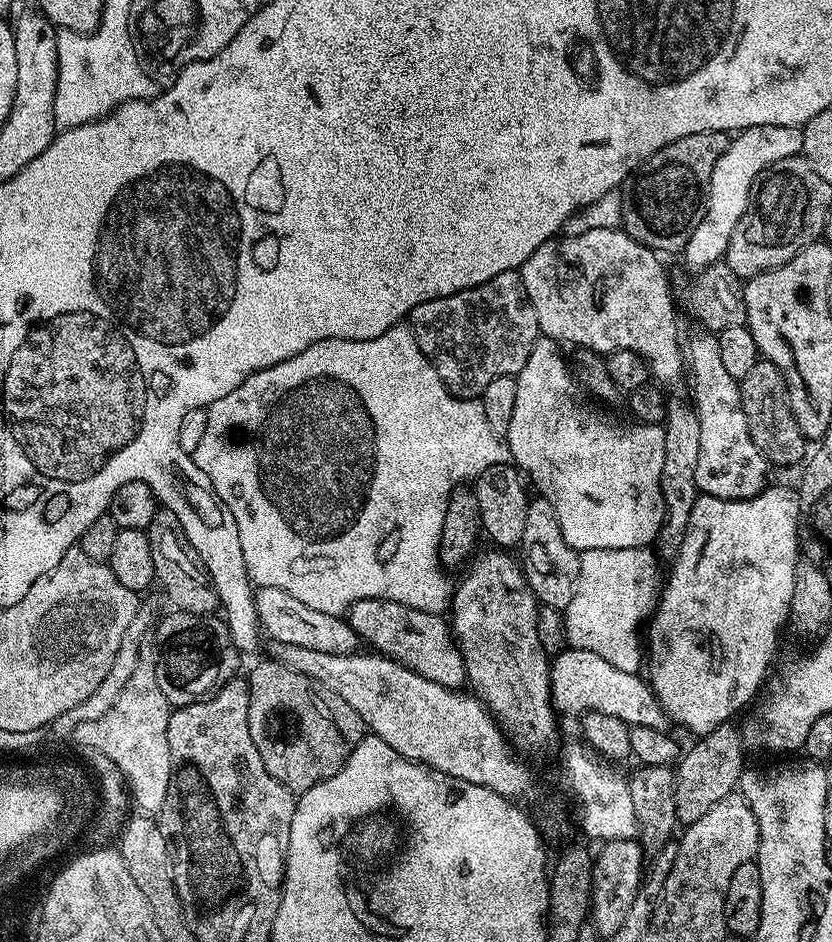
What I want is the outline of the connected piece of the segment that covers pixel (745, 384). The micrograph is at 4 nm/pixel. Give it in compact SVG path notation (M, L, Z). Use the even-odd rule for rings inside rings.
M762 358L750 369L750 374L746 374L746 378L739 380L742 410L746 414L746 426L750 426L750 438L754 438L754 446L758 446L769 465L799 465L806 456L804 432L800 429L791 406L788 405L784 376L776 362L772 358Z

